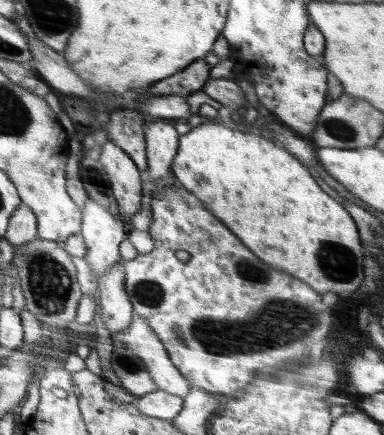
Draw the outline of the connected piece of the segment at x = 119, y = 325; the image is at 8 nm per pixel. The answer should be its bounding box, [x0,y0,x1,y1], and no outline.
[99,261,136,336]

